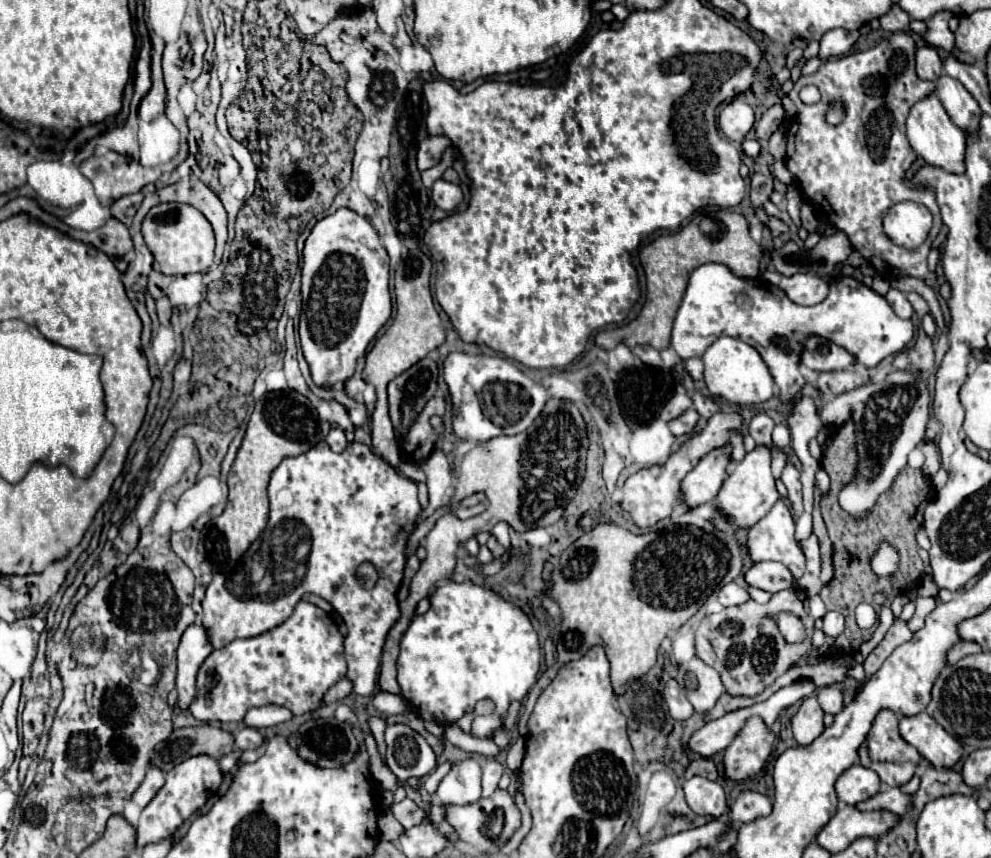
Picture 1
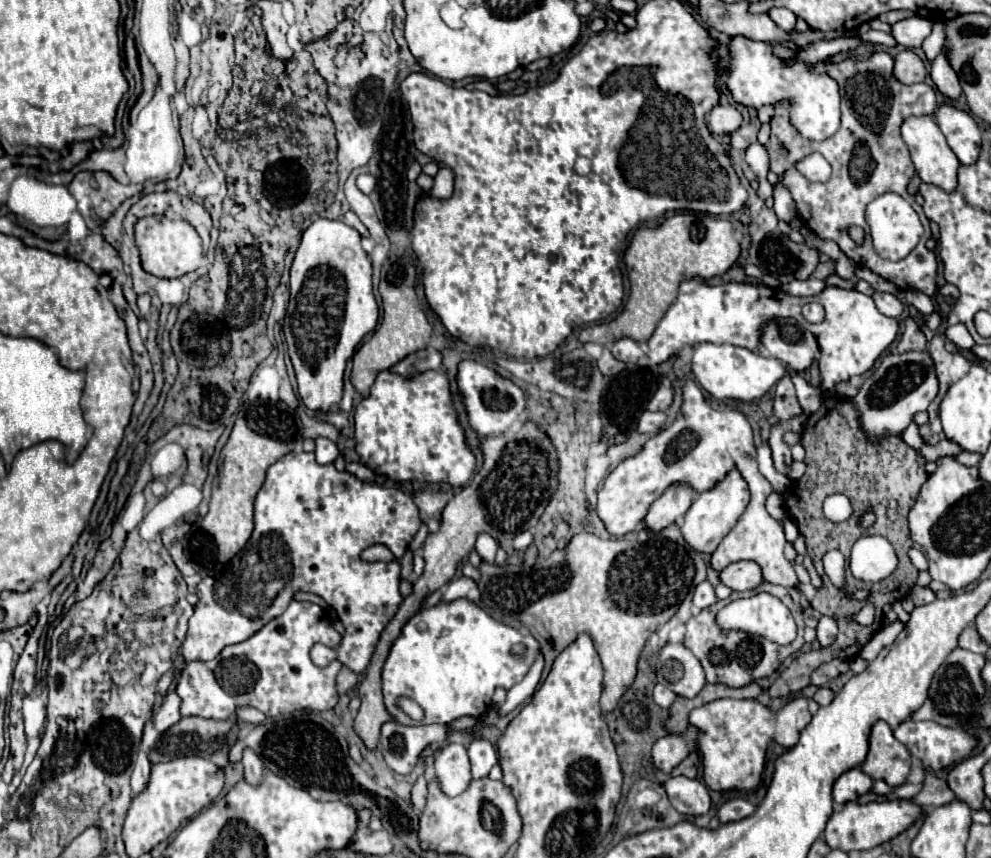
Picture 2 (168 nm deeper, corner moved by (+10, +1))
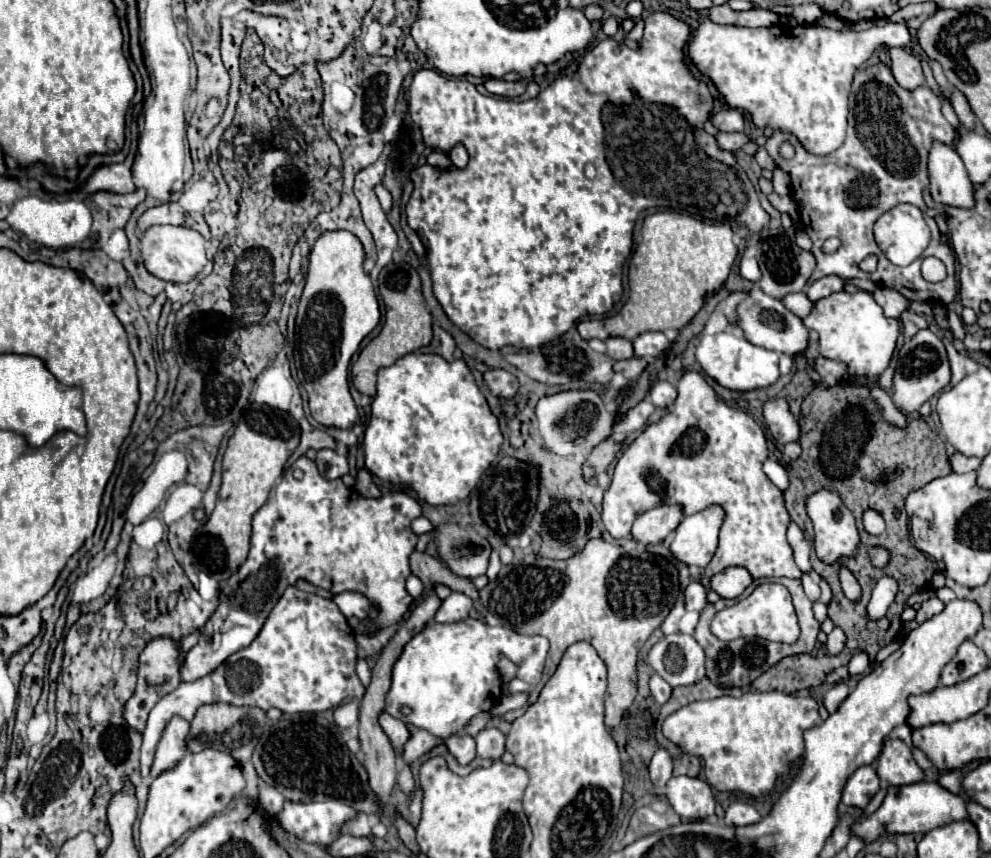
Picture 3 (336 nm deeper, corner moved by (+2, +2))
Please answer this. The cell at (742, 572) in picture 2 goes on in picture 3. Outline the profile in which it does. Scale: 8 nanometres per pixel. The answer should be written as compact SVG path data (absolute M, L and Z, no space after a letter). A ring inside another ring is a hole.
M726 568L712 576L710 584L722 598L738 598L752 584L752 576L746 568Z

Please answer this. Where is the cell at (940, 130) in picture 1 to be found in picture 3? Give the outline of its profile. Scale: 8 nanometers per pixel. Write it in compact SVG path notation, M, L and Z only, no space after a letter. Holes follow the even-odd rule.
M934 140L928 152L928 176L934 202L960 208L974 206L974 188L958 152Z

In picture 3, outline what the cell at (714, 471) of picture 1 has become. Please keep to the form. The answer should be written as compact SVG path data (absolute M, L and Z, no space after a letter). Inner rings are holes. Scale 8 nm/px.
M660 504L640 514L632 526L632 536L642 544L658 544L666 540L682 520L682 508L678 504Z

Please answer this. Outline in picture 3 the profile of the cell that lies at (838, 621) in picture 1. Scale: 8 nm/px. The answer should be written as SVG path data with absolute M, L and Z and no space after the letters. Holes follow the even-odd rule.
M834 628L827 635L826 648L830 654L840 654L846 644L846 635L841 628Z

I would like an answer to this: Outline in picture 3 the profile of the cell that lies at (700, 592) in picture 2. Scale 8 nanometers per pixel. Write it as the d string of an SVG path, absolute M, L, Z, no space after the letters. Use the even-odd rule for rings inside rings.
M690 582L686 588L686 610L698 610L702 612L702 608L708 604L706 600L706 588L700 582Z

